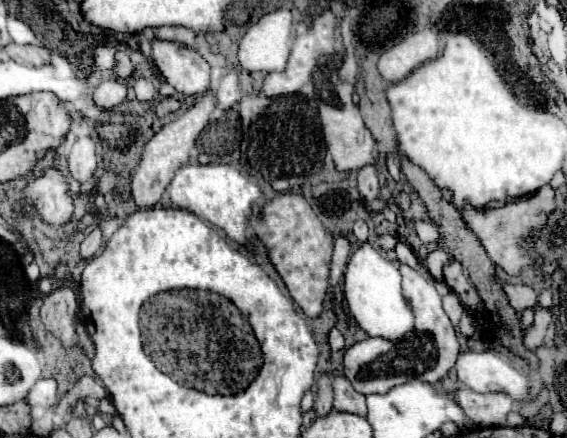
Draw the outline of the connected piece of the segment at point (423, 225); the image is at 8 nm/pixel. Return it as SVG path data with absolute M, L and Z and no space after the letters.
M418 221L416 223L416 233L418 233L422 243L436 243L436 241L440 241L440 233L438 233L438 229L434 229L432 223Z

